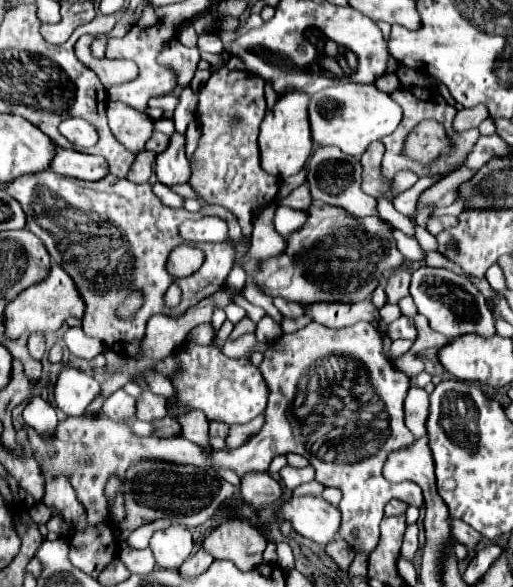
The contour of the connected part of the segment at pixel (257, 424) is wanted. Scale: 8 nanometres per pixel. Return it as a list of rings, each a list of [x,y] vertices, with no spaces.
[[[257,416],[255,420],[251,420],[249,424],[243,426],[231,426],[229,436],[225,438],[229,448],[239,448],[241,444],[245,444],[245,440],[249,440],[251,436],[255,436],[263,426],[263,416]]]

